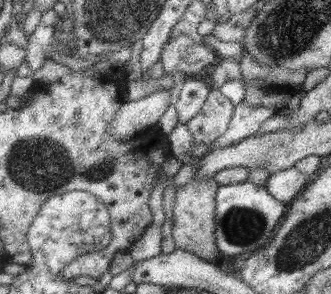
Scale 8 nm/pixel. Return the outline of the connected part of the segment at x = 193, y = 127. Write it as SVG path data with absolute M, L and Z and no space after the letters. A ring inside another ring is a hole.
M211 89L202 108L185 122L188 132L192 135L192 144L187 154L190 156L191 150L196 146L216 141L227 129L232 114L233 104L219 89Z

